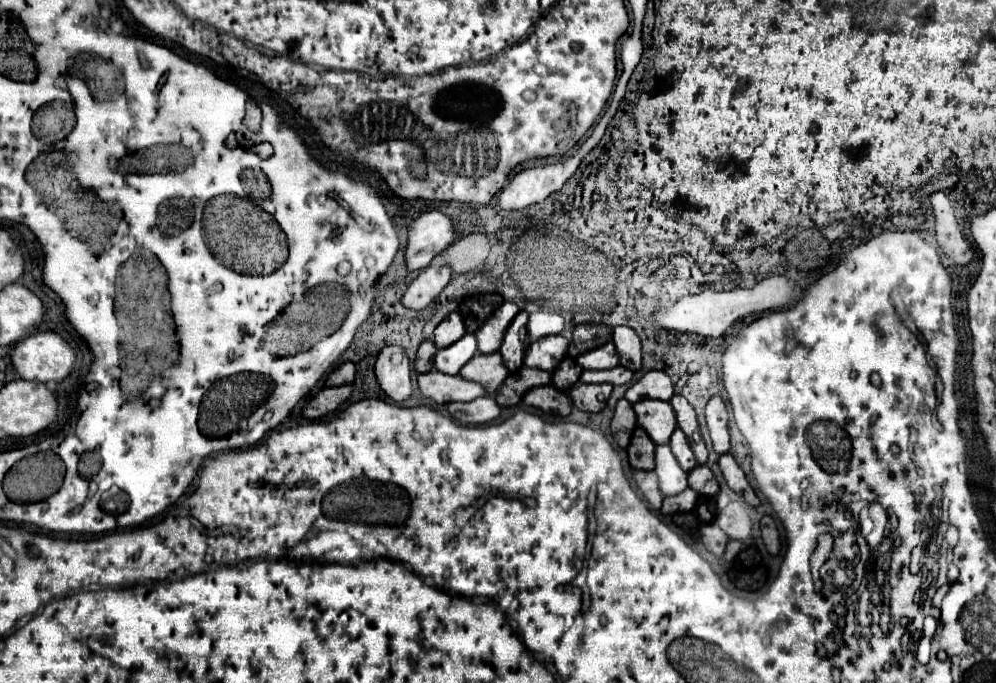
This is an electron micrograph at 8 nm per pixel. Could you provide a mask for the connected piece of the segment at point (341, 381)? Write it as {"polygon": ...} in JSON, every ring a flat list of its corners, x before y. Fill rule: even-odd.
{"polygon":[[344,363,340,365,334,373,328,375,326,379,326,387,340,387,340,385,350,385,356,377,356,367,354,363]]}

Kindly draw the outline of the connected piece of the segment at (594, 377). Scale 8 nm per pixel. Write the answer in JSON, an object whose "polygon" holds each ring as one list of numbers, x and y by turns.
{"polygon":[[618,365,614,369,604,369,604,371,584,371,580,381,582,383,610,383,610,385,626,385,632,379,632,371]]}

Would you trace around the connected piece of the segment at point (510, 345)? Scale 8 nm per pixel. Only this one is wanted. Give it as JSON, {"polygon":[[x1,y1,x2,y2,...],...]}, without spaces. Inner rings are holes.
{"polygon":[[520,311,514,317,514,321,510,323,510,327,508,327,506,335,504,335,502,347,500,347,500,353,504,357,504,365,510,371,516,371,518,367,524,365,524,351,530,345,526,323,528,323,528,313]]}

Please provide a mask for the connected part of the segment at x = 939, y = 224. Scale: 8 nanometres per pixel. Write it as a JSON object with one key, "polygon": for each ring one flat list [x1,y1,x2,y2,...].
{"polygon":[[932,193,930,203,936,215,936,241,944,249,950,261,968,265,974,257,974,251,966,239,966,235,958,227,958,219,954,213,954,205,946,193]]}

